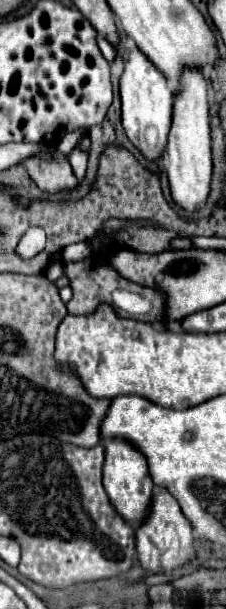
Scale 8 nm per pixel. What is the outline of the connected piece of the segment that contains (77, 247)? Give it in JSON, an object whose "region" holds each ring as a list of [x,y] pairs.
{"region":[[[80,242],[65,247],[62,253],[62,259],[64,262],[79,261],[88,257],[92,257],[93,254],[93,248],[88,242]]]}

